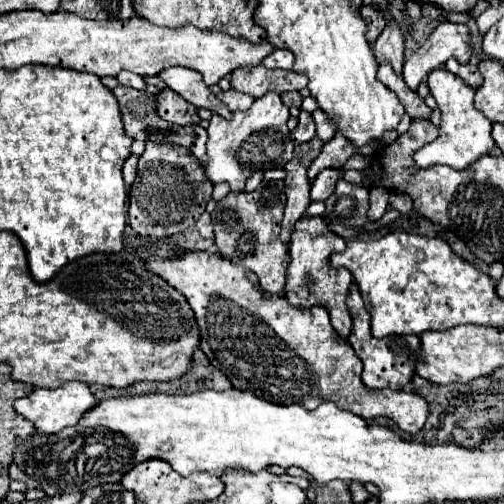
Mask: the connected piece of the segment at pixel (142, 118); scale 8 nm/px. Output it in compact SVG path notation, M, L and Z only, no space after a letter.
M117 85L113 89L113 95L119 101L119 109L121 109L121 117L123 117L123 125L125 125L125 133L131 139L141 139L141 141L155 141L155 143L173 143L173 145L183 145L187 147L199 161L201 157L205 157L205 141L207 141L207 133L201 125L173 125L169 121L165 121L163 117L157 115L157 99L153 93L147 91L137 91L137 89L127 89Z

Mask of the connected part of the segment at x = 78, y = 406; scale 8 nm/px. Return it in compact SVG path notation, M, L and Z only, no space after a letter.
M67 381L57 389L33 389L27 397L21 397L15 403L15 411L19 415L23 415L27 421L31 421L41 435L53 435L69 425L77 425L79 419L83 417L83 413L93 409L95 405L97 405L97 401L85 383Z

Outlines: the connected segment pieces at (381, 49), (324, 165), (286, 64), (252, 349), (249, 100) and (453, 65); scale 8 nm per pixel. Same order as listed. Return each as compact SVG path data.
M395 21L383 29L383 33L373 43L373 55L377 63L391 63L393 71L399 75L403 65L403 33Z
M333 137L329 143L323 145L321 153L315 157L315 161L309 167L309 181L315 181L315 177L323 169L343 169L347 159L353 155L353 149L349 149L349 143L345 137Z
M275 49L271 55L263 59L263 65L269 69L291 69L293 65L293 53L285 49Z
M159 245L159 249L155 253L149 253L149 257L145 259L147 267L153 273L157 273L161 279L165 279L171 287L175 287L181 295L185 295L201 331L203 353L233 383L235 389L251 391L259 399L271 403L279 403L279 405L297 403L305 409L315 409L323 401L333 401L339 409L351 411L363 417L365 421L391 419L405 433L421 431L427 419L425 399L419 397L417 393L391 391L391 389L367 391L361 381L363 370L361 359L353 353L353 347L349 343L341 341L325 309L317 307L317 309L303 311L289 305L285 297L261 293L247 269L241 269L239 265L221 259L217 253L209 255L205 251L197 251L197 253L185 253L181 257L169 257L169 253L171 253L169 245Z
M229 89L229 91L223 91L219 93L221 101L229 107L229 111L249 111L249 107L253 105L253 97L251 95L245 95L245 93L239 93L235 89Z
M449 59L449 61L445 63L445 67L447 67L447 71L451 71L453 75L461 77L461 79L463 79L469 87L473 87L473 89L477 89L477 87L483 83L483 77L481 77L481 73L479 73L477 65L471 65L471 63L461 65L461 63L457 63L457 61Z

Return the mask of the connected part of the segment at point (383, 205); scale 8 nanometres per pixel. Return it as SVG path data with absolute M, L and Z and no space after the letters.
M371 188L369 194L370 207L367 212L367 217L369 221L377 223L387 211L389 191L383 188Z

